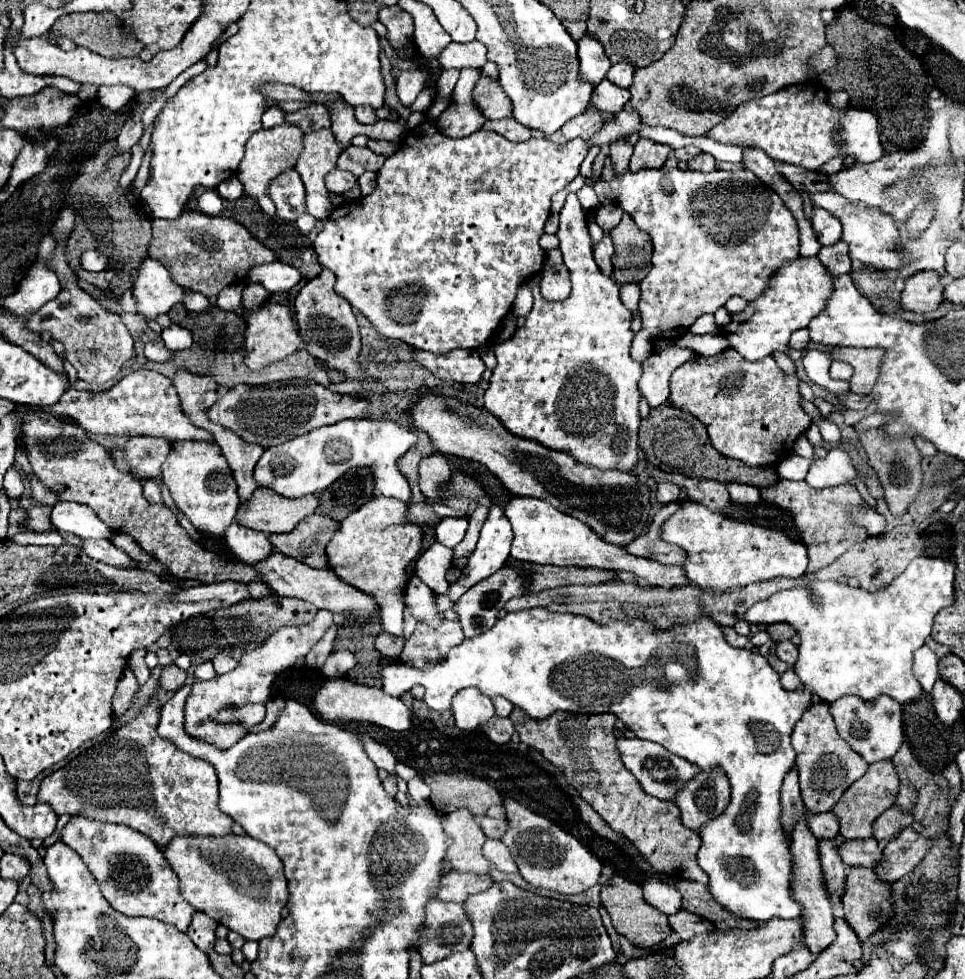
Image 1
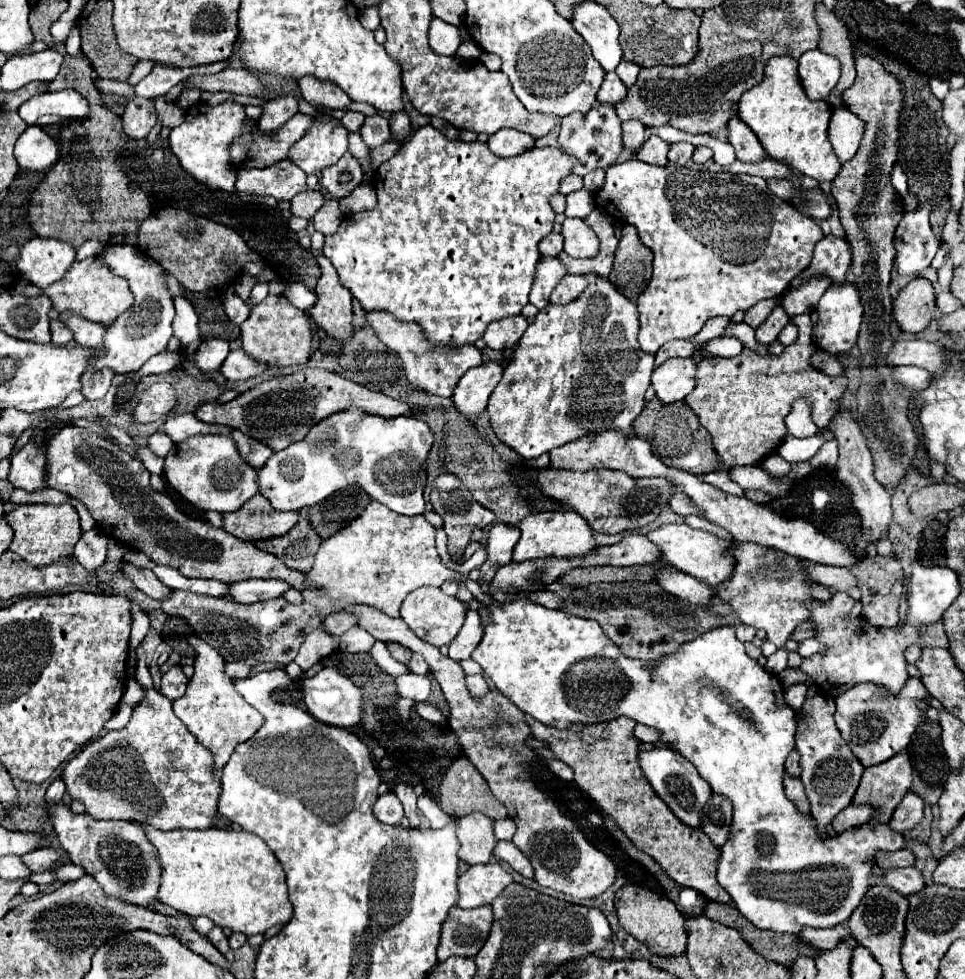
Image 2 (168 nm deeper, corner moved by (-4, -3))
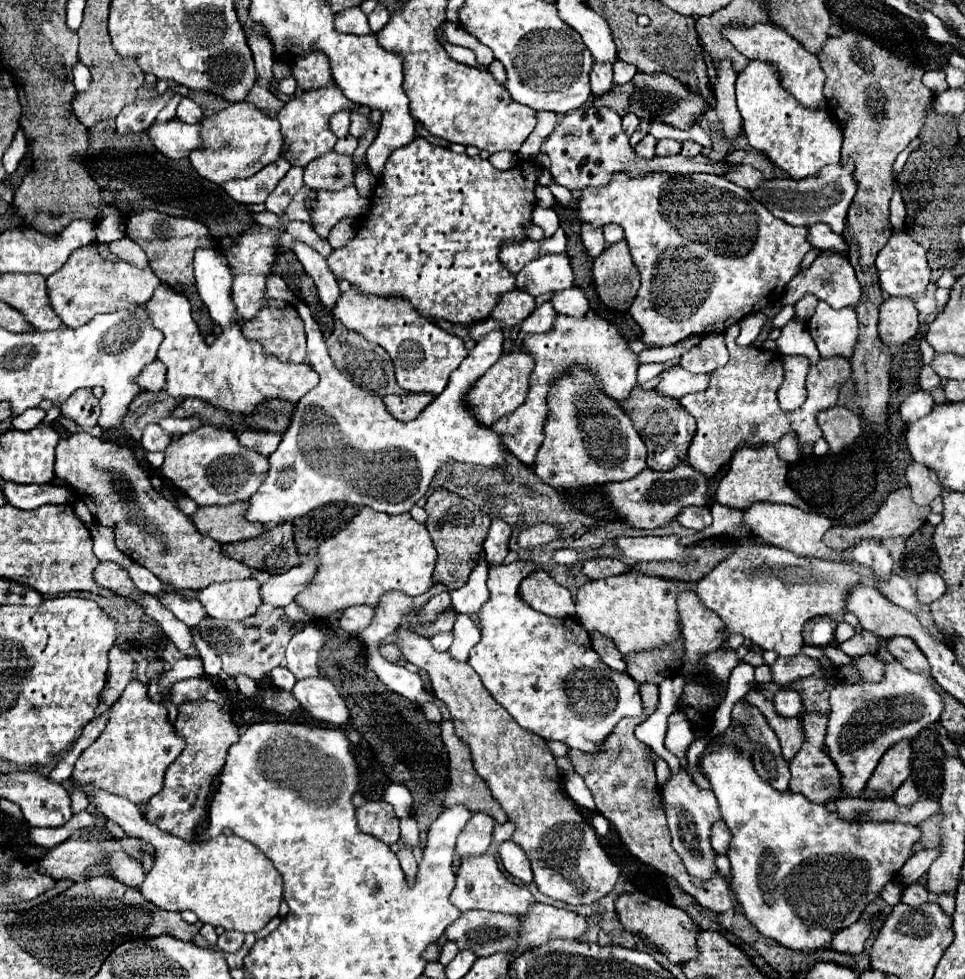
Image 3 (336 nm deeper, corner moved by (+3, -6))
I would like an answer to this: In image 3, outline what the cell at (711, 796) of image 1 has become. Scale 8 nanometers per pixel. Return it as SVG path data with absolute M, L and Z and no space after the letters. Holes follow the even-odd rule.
M722 819L712 825L712 839L710 839L710 843L712 843L712 849L716 853L726 853L728 851L730 831L728 831L728 827L726 827L726 823Z

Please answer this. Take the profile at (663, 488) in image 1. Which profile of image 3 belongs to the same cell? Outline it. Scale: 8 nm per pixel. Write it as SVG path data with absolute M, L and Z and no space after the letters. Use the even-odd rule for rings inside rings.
M686 507L684 511L680 511L676 521L680 525L684 525L684 527L700 531L700 529L704 529L704 527L708 527L712 523L710 507Z

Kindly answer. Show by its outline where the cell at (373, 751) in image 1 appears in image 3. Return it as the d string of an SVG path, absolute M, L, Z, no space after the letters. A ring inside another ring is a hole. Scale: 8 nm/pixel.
M402 847L398 853L398 861L400 861L400 867L404 869L404 873L406 873L406 879L408 879L408 883L412 883L414 881L414 875L416 875L416 859L414 859L414 851L408 851L408 847Z

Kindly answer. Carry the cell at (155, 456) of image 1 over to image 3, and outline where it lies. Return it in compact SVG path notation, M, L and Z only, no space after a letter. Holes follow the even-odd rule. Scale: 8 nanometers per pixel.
M148 425L142 433L142 447L146 451L164 451L170 445L172 437L160 429L160 425Z

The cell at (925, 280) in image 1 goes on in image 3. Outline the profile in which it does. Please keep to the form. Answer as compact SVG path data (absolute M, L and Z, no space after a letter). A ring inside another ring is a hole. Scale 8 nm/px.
M888 297L880 305L880 339L886 345L906 343L918 333L918 311L910 297Z

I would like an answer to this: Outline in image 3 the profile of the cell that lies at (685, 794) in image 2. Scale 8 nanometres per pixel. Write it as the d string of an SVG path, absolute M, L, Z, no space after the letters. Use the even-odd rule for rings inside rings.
M680 767L678 773L670 771L670 777L660 787L660 793L662 793L664 811L668 817L668 827L672 833L672 847L684 859L686 869L694 877L710 879L712 873L718 869L716 867L716 853L712 851L712 845L710 845L710 827L714 821L720 819L720 811L718 811L718 803L716 803L714 793L698 787L684 767Z

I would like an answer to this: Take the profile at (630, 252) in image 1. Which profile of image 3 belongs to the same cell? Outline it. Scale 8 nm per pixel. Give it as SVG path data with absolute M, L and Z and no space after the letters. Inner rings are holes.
M622 239L594 259L594 281L602 303L614 311L628 311L638 289L640 275Z

